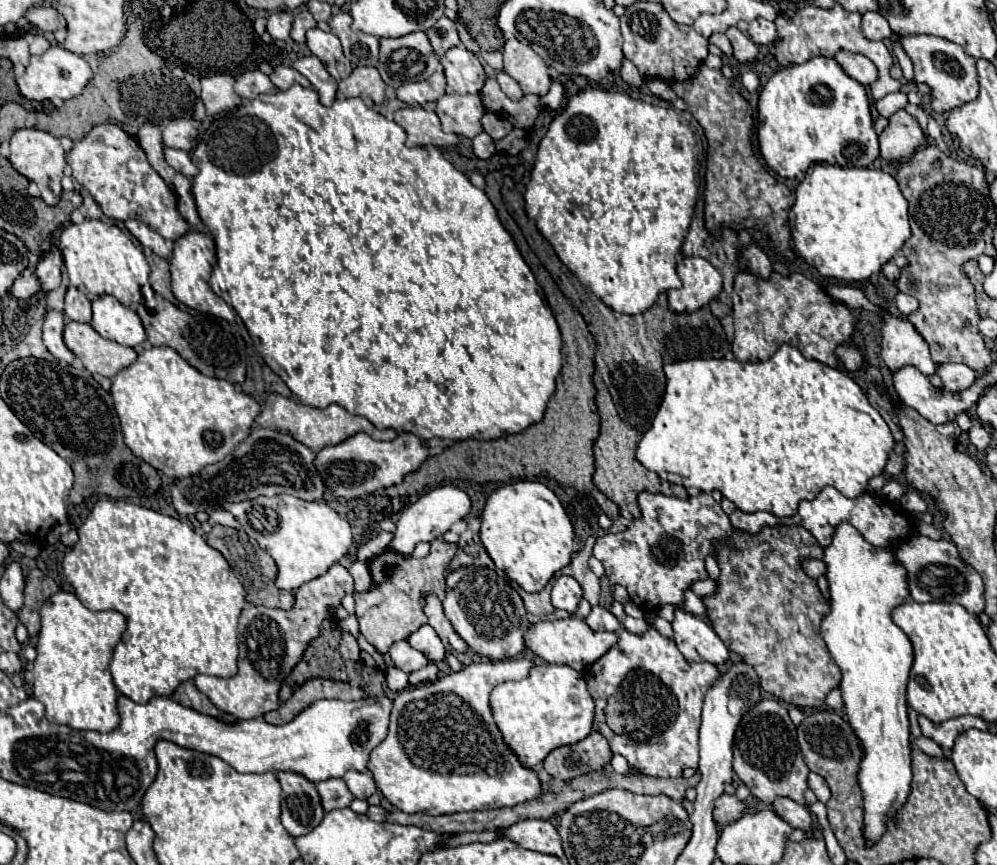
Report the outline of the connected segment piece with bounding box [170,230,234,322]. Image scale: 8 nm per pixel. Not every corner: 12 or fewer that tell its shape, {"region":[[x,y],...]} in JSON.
{"region":[[209,234],[174,240],[172,294],[194,310],[232,322],[234,310],[208,286]]}

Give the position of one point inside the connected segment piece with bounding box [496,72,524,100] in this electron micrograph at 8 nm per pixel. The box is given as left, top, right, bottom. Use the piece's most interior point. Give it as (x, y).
(509, 86)

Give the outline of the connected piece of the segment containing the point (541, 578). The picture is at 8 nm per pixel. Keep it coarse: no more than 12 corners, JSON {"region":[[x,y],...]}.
{"region":[[494,490],[480,539],[522,590],[540,592],[572,556],[556,494]]}

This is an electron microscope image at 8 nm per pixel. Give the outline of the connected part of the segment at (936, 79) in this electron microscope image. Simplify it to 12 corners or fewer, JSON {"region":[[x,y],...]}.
{"region":[[904,36],[914,80],[944,114],[978,98],[976,60],[934,36]]}

